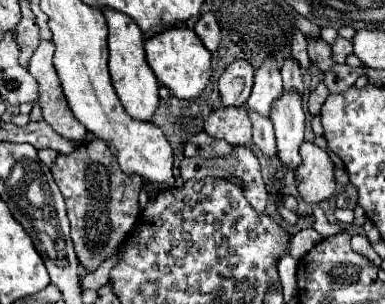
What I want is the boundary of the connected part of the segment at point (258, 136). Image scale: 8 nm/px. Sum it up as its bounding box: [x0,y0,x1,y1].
[244,106,276,158]

